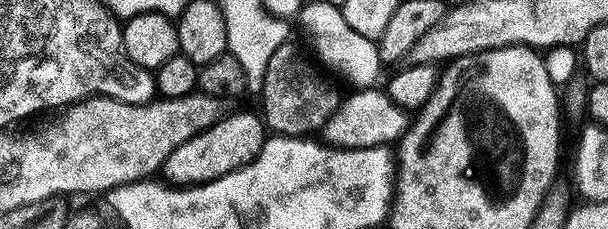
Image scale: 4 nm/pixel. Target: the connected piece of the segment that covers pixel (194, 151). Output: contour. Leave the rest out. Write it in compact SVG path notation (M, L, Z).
M229 114L206 133L194 137L194 141L186 141L182 149L174 149L170 161L164 166L163 178L177 187L201 187L204 183L213 183L254 162L264 147L265 138L266 124L259 114Z

